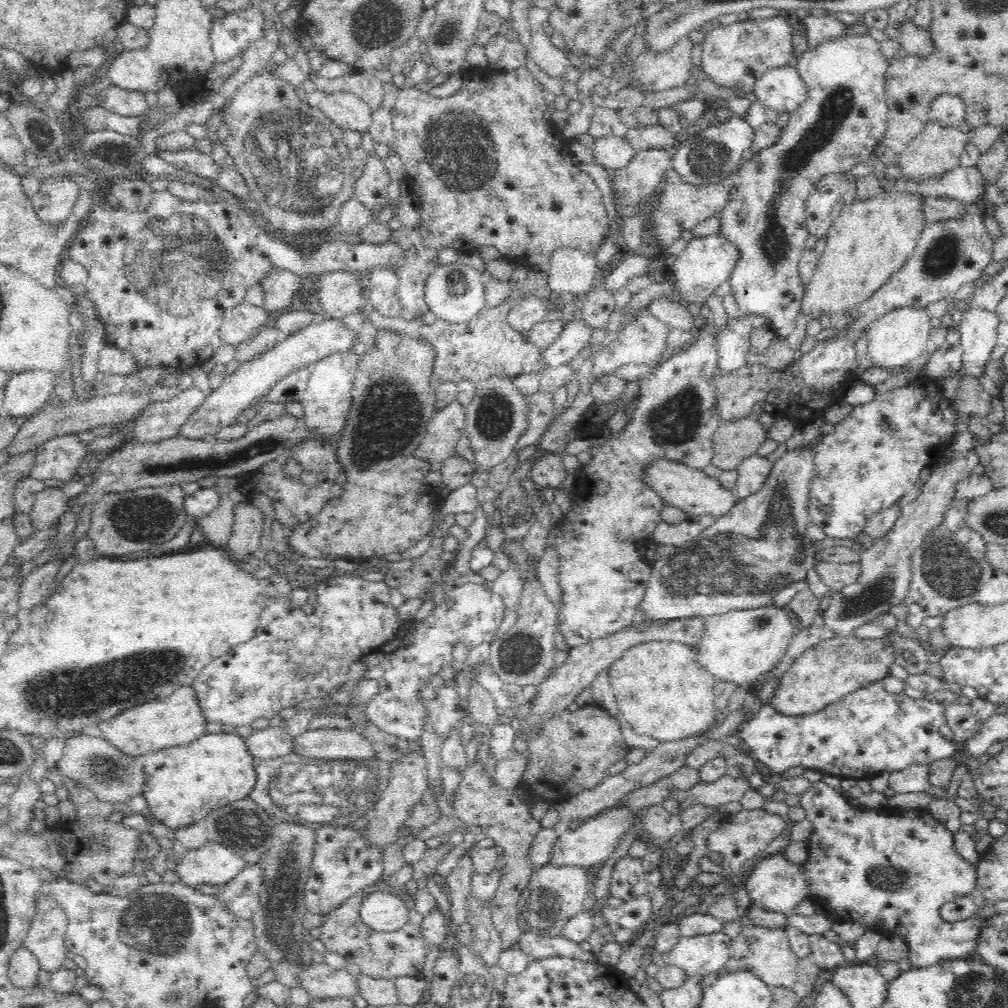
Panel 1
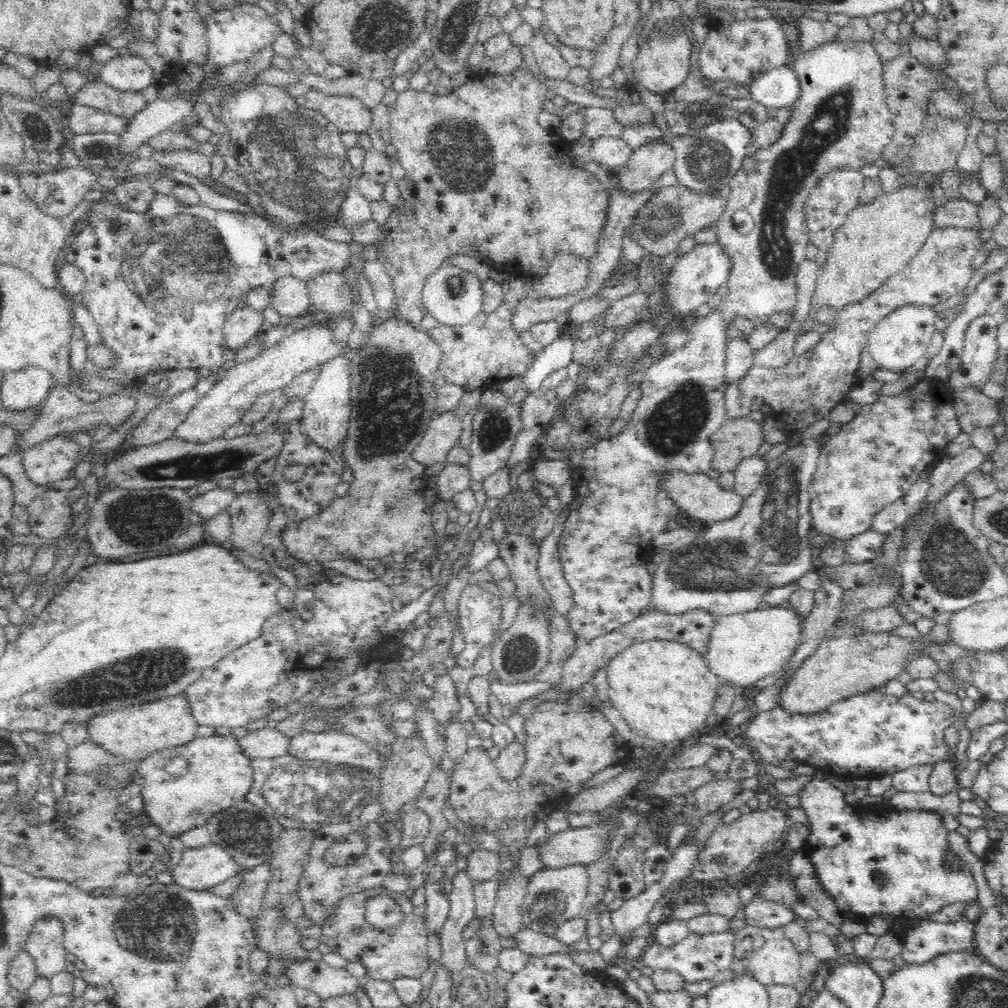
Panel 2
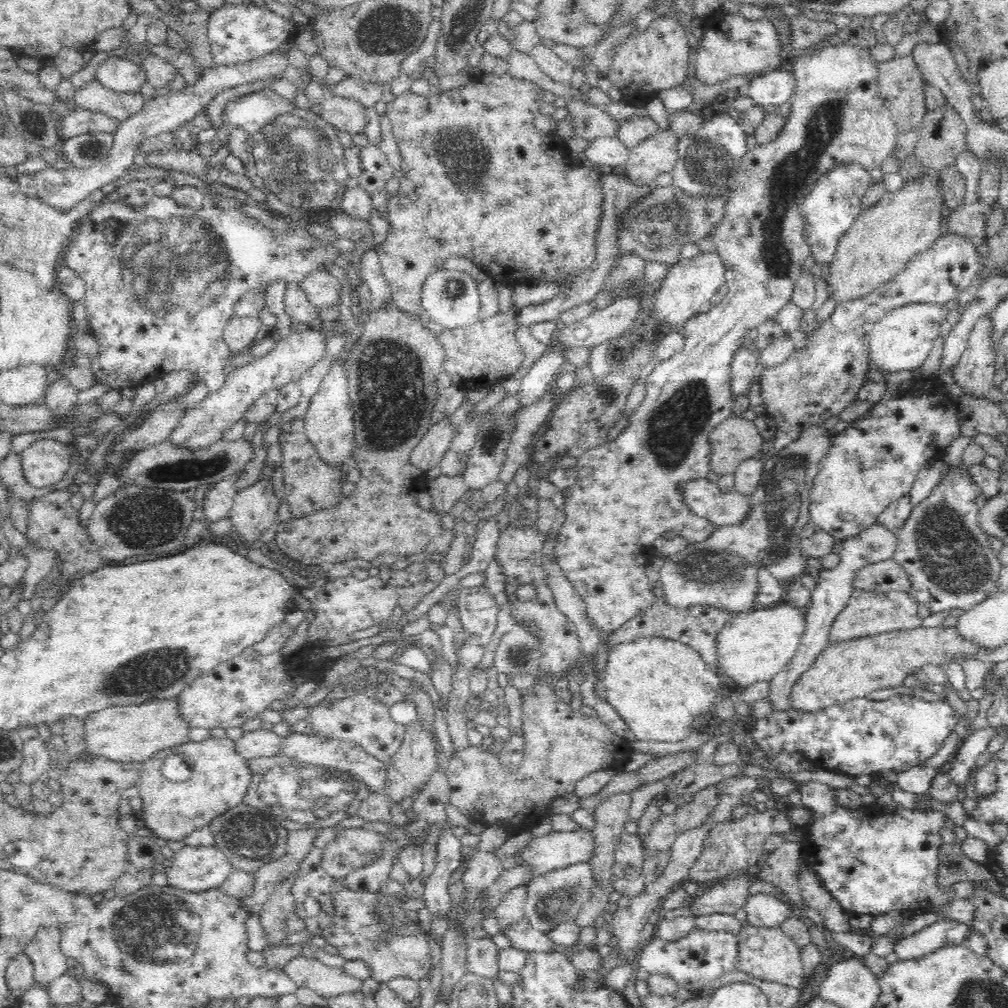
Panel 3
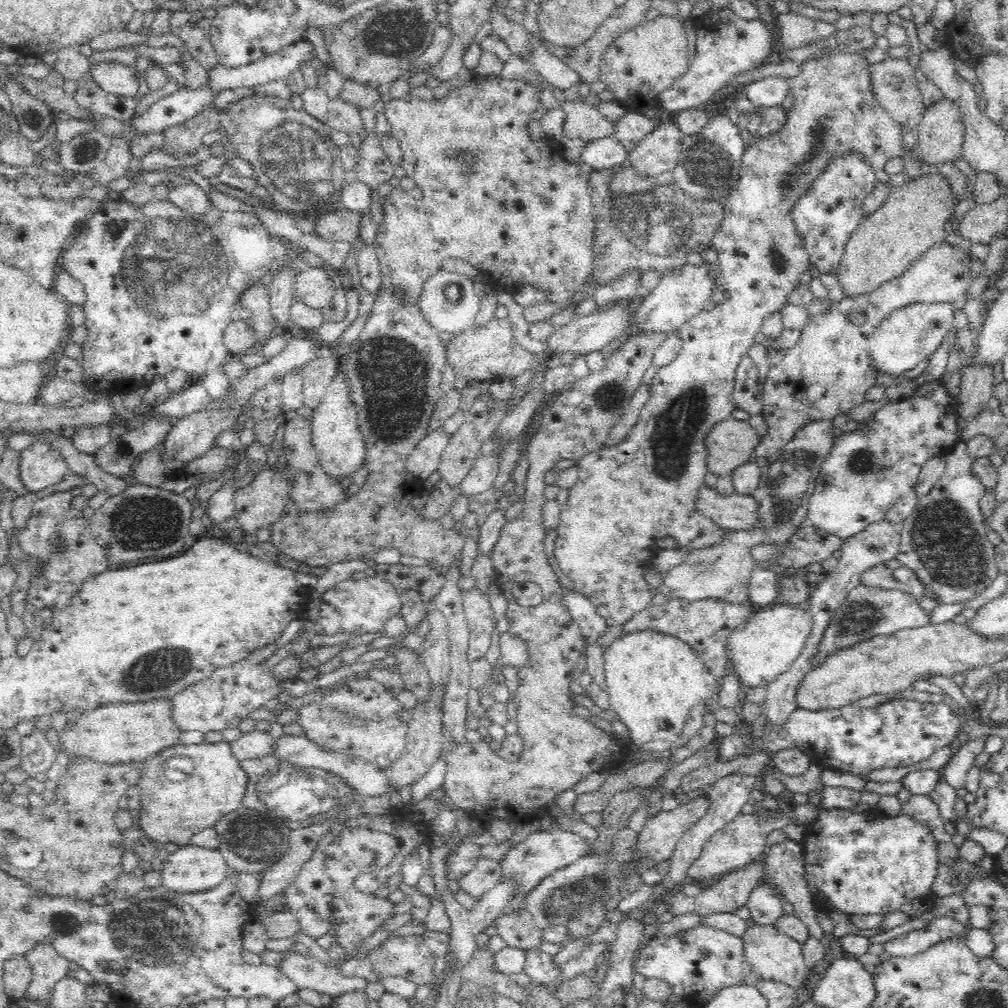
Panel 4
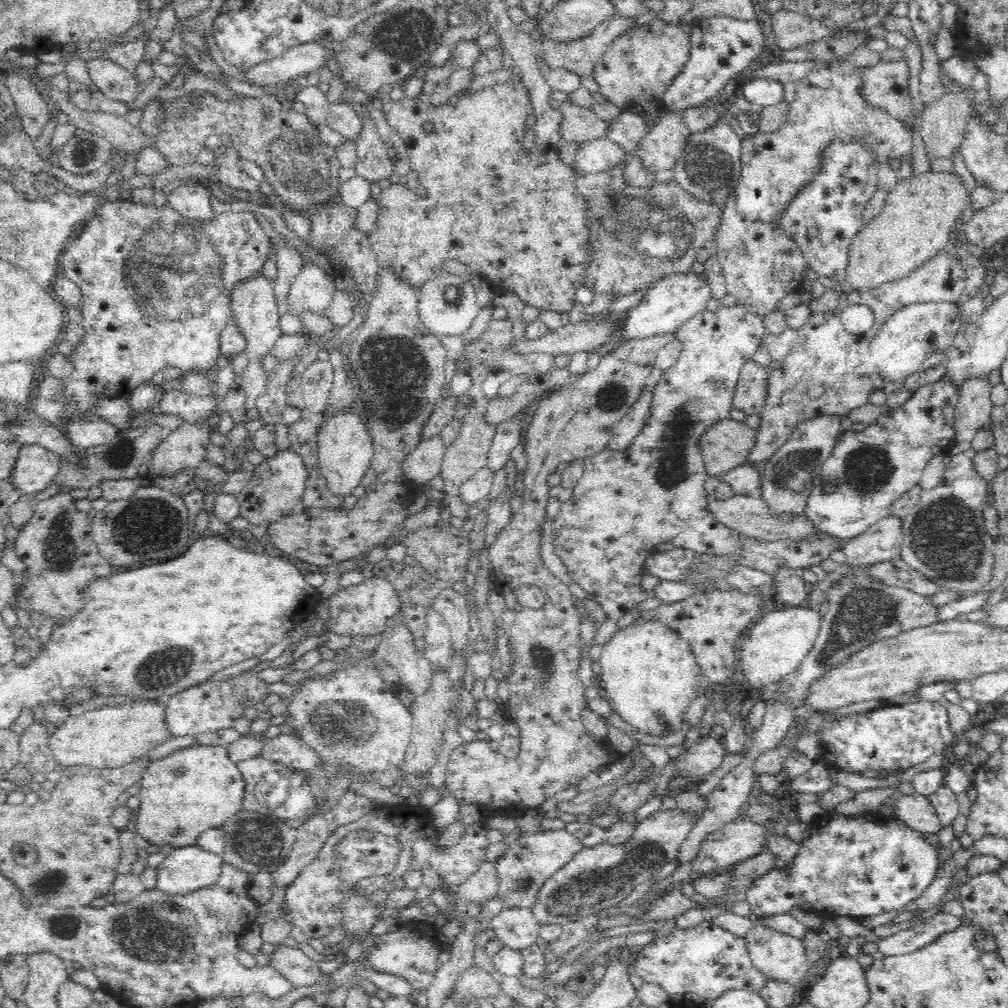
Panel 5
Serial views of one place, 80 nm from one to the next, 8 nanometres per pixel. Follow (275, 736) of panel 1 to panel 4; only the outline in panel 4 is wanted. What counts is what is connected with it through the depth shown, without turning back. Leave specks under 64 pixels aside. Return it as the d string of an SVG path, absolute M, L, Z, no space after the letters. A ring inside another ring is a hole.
M255 729L245 732L240 738L231 742L232 752L241 760L270 756L275 751L277 739L270 730L260 731Z

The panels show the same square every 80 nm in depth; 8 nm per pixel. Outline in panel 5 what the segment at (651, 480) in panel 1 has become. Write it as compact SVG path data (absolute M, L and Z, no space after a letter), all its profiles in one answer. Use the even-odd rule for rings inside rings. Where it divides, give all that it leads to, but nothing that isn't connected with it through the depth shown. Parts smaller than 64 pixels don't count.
M734 494L730 498L716 498L715 495L705 496L705 506L712 517L722 526L737 531L739 534L762 541L776 541L781 539L802 539L810 533L814 525L806 517L796 518L792 522L777 520L768 516L768 507L761 498L749 497L748 495Z

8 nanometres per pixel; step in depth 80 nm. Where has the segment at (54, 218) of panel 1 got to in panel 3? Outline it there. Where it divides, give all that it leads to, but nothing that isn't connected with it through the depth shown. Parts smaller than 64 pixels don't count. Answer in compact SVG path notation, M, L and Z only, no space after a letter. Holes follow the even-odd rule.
M273 52L254 58L249 62L229 66L215 65L206 68L202 78L194 86L184 87L177 92L171 91L165 96L150 99L137 114L122 121L120 130L114 135L112 150L104 162L89 167L72 165L61 169L46 168L35 173L33 177L37 187L36 198L45 206L50 206L62 213L77 208L91 192L126 174L127 168L134 163L134 156L140 149L140 145L146 139L176 131L182 124L193 120L201 113L222 90L266 79L273 75L280 75L285 70L283 66L286 64L288 64L288 59L284 55Z

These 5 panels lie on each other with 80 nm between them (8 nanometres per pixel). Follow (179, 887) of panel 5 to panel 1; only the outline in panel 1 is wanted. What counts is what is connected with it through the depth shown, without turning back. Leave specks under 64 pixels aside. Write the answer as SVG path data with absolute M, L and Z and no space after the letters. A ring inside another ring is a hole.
M209 840L200 848L189 850L176 871L186 885L221 885L230 882L249 865L238 850Z

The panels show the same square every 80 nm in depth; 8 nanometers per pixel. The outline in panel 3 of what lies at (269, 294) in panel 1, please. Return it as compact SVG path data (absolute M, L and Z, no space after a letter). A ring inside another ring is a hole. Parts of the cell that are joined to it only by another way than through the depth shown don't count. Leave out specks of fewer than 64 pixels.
M286 282L282 309L298 327L317 324L318 309L310 302L300 282Z

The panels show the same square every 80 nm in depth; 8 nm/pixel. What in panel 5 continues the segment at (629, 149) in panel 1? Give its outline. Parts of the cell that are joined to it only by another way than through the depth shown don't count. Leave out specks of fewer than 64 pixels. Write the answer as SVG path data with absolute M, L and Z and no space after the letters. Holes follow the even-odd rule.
M608 137L579 143L574 166L584 174L602 172L628 160L626 152Z

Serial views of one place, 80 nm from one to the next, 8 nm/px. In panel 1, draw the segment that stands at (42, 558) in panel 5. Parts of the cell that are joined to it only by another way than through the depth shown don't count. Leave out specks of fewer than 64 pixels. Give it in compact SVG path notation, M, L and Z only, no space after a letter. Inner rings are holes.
M45 487L34 499L32 512L29 514L34 529L57 522L60 514L64 512L69 498L64 495L60 487Z

